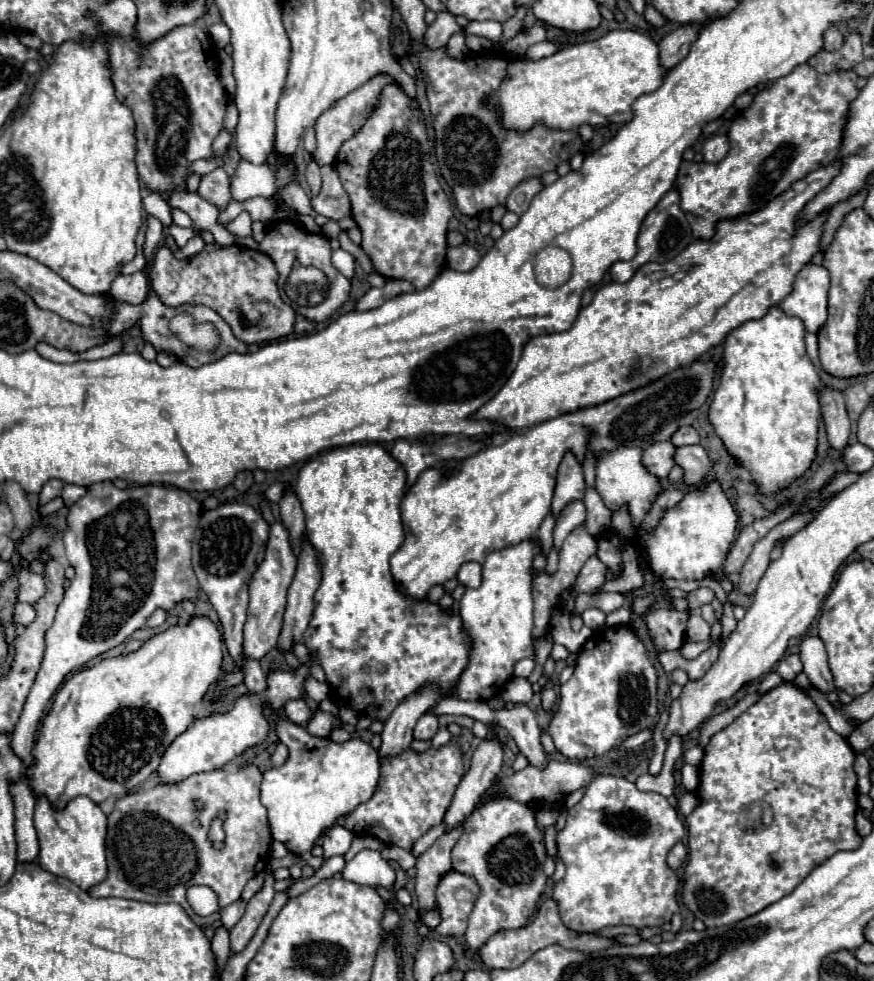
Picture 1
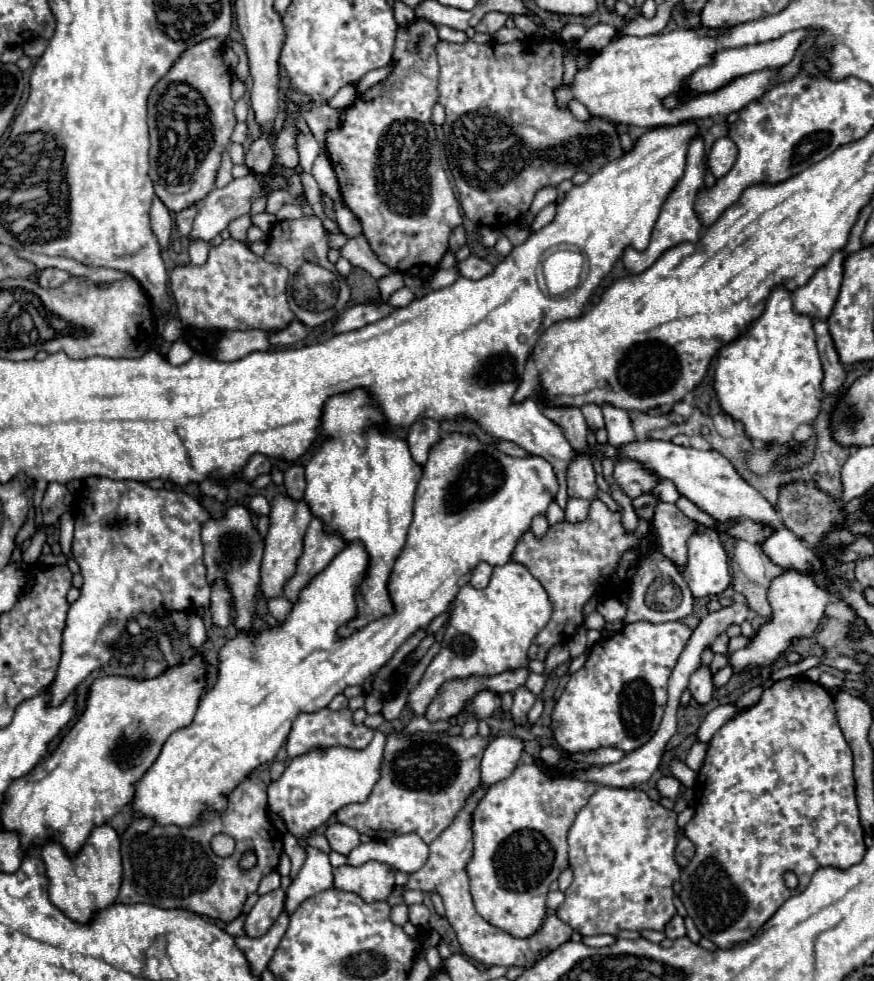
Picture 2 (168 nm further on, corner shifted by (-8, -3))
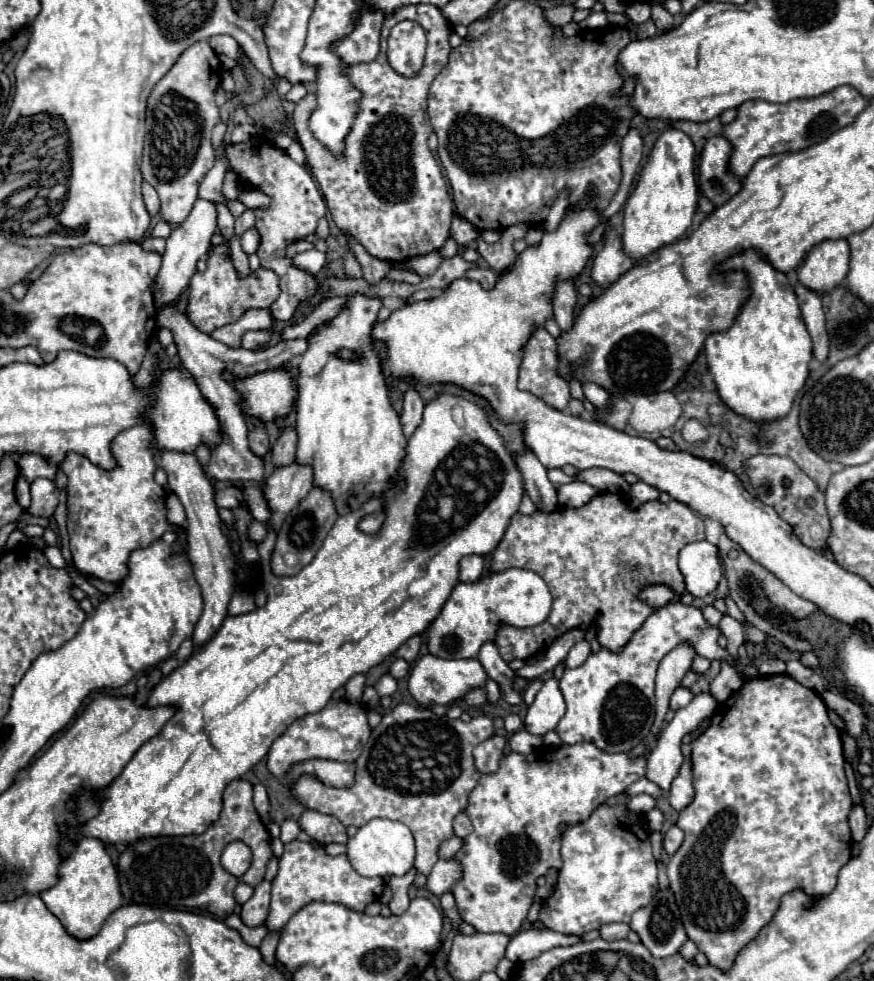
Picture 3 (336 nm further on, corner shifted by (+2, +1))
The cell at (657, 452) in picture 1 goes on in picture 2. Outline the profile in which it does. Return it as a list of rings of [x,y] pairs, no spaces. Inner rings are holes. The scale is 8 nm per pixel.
[[[623,460],[619,464],[615,462],[615,480],[629,498],[637,498],[643,492],[651,492],[661,482],[655,472],[647,470],[645,464],[637,460]]]

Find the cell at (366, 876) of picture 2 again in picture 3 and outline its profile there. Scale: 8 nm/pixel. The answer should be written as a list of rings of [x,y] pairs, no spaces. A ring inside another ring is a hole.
[[[293,840],[285,844],[285,852],[279,858],[279,872],[273,878],[271,906],[269,906],[269,916],[265,920],[265,926],[269,932],[281,934],[289,918],[295,912],[299,912],[305,904],[311,904],[311,902],[335,902],[349,910],[363,912],[367,904],[381,898],[383,890],[385,890],[385,884],[381,878],[359,876],[345,854],[329,856],[325,852],[325,846],[313,846],[311,842]]]

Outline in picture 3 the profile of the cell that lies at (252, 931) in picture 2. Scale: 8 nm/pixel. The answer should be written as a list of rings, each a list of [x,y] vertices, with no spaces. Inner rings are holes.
[[[263,880],[261,884],[255,886],[253,896],[243,904],[241,910],[241,920],[247,926],[261,926],[265,922],[269,912],[269,896],[271,896],[271,882]]]

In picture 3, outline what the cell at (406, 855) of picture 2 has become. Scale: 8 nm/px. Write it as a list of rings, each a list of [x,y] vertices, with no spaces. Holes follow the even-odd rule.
[[[373,818],[363,824],[357,834],[347,842],[347,856],[353,868],[365,878],[385,878],[385,876],[403,876],[413,868],[415,860],[415,840],[411,830],[403,822],[393,822],[387,818]]]

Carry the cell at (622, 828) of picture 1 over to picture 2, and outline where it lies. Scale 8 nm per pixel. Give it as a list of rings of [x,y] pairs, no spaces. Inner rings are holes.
[[[599,786],[569,828],[573,884],[565,890],[565,902],[557,908],[557,916],[583,936],[617,934],[621,930],[663,930],[677,914],[673,904],[673,882],[681,874],[675,862],[677,832],[677,812],[651,800],[643,790]]]

